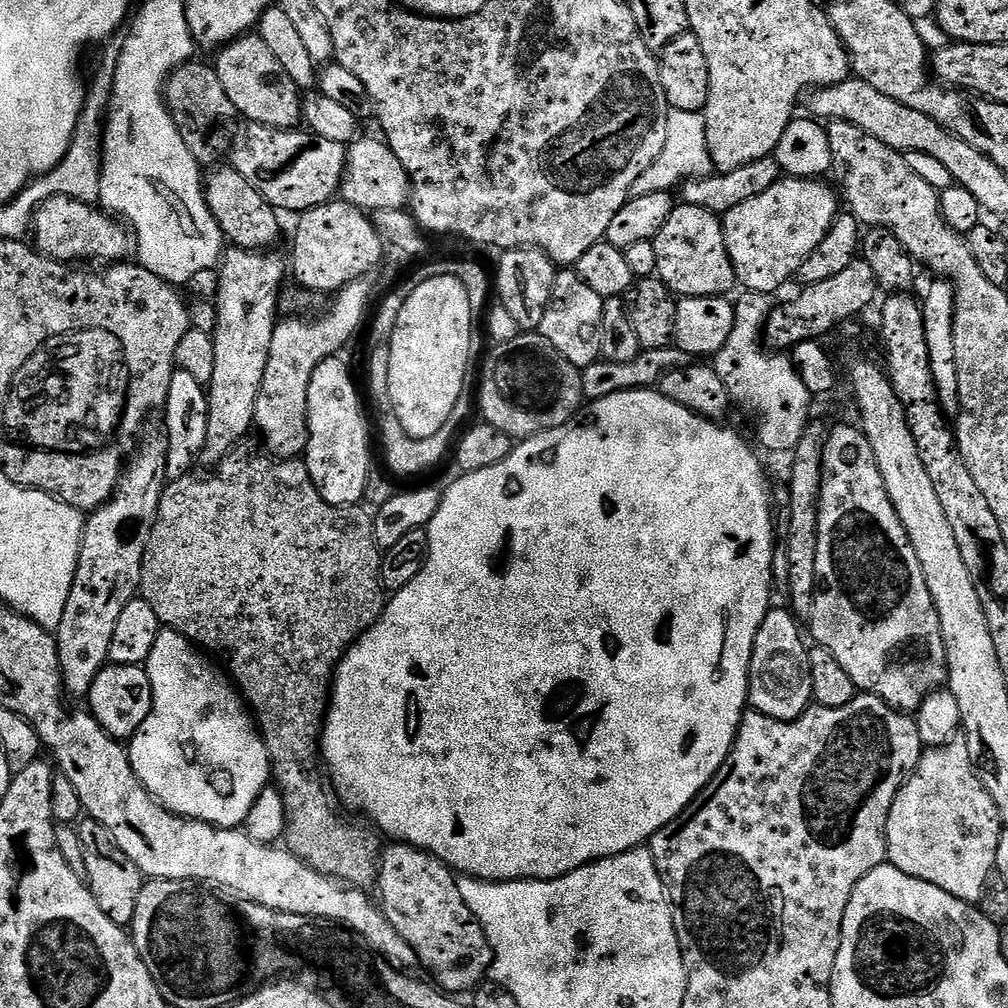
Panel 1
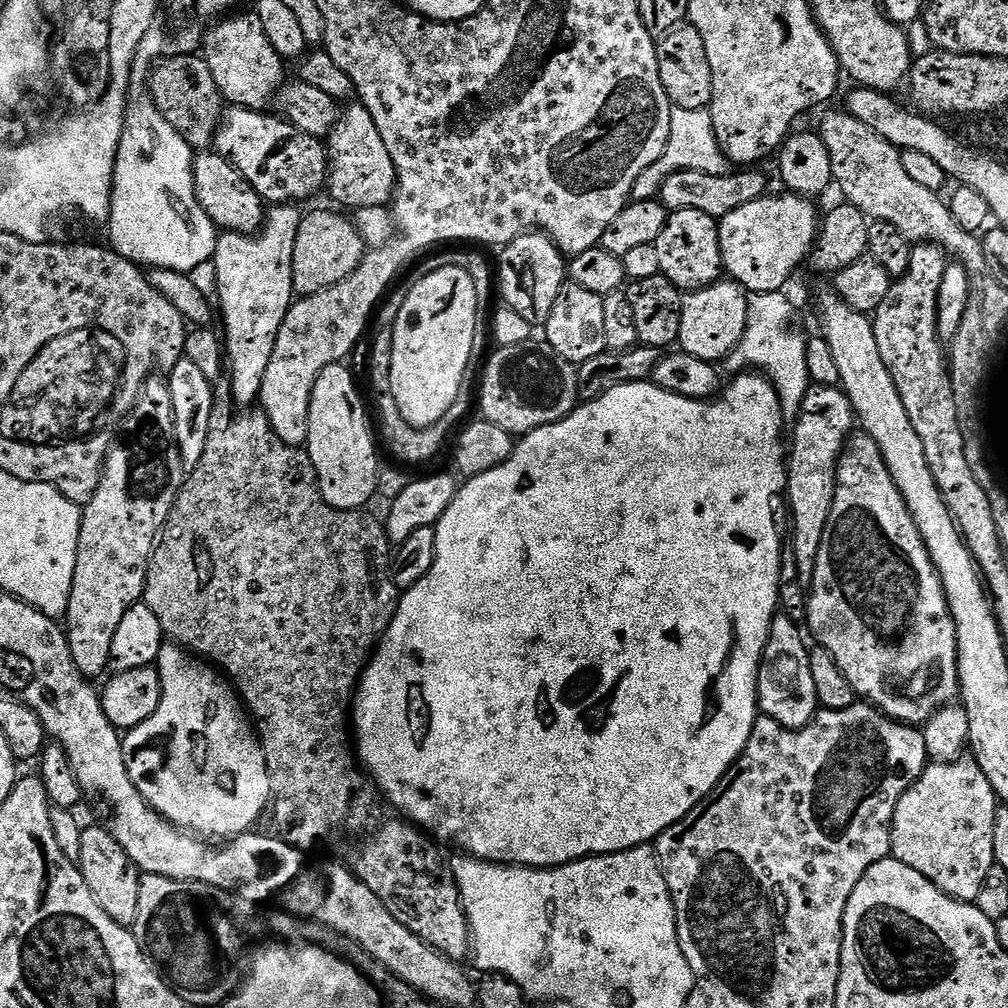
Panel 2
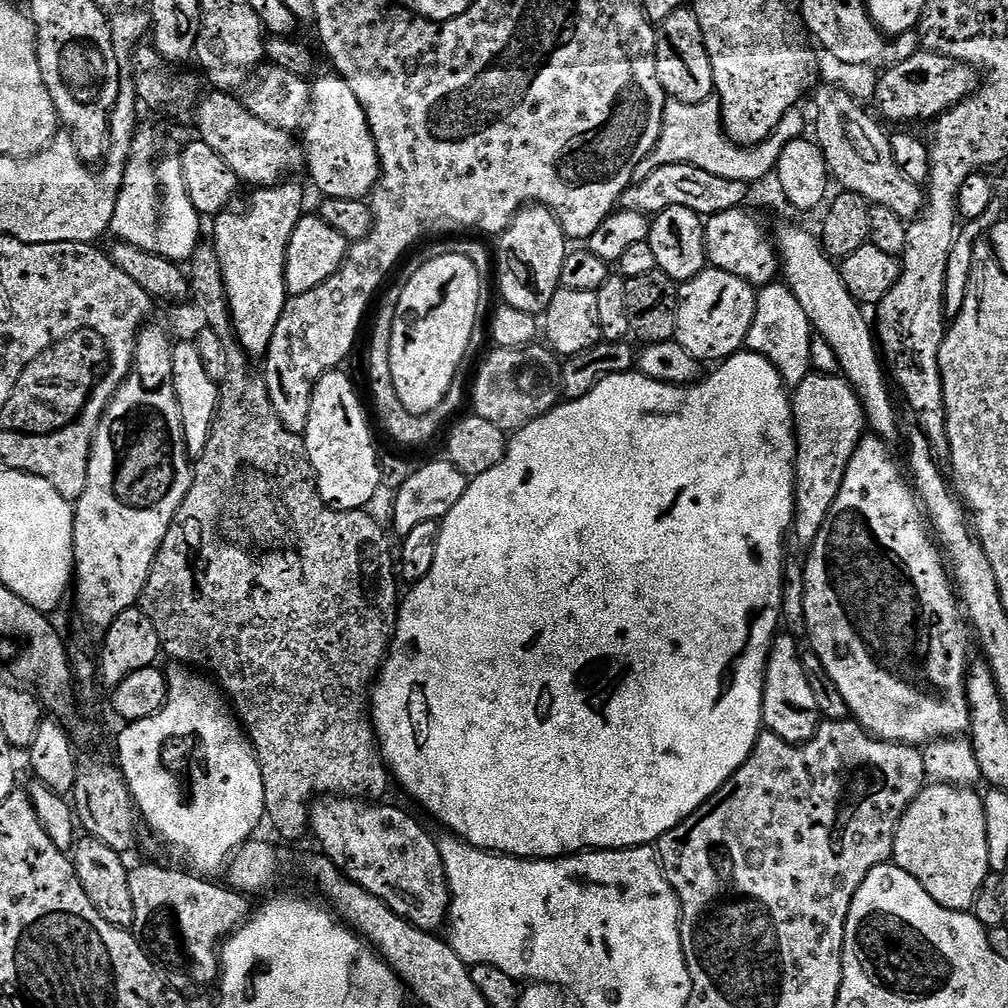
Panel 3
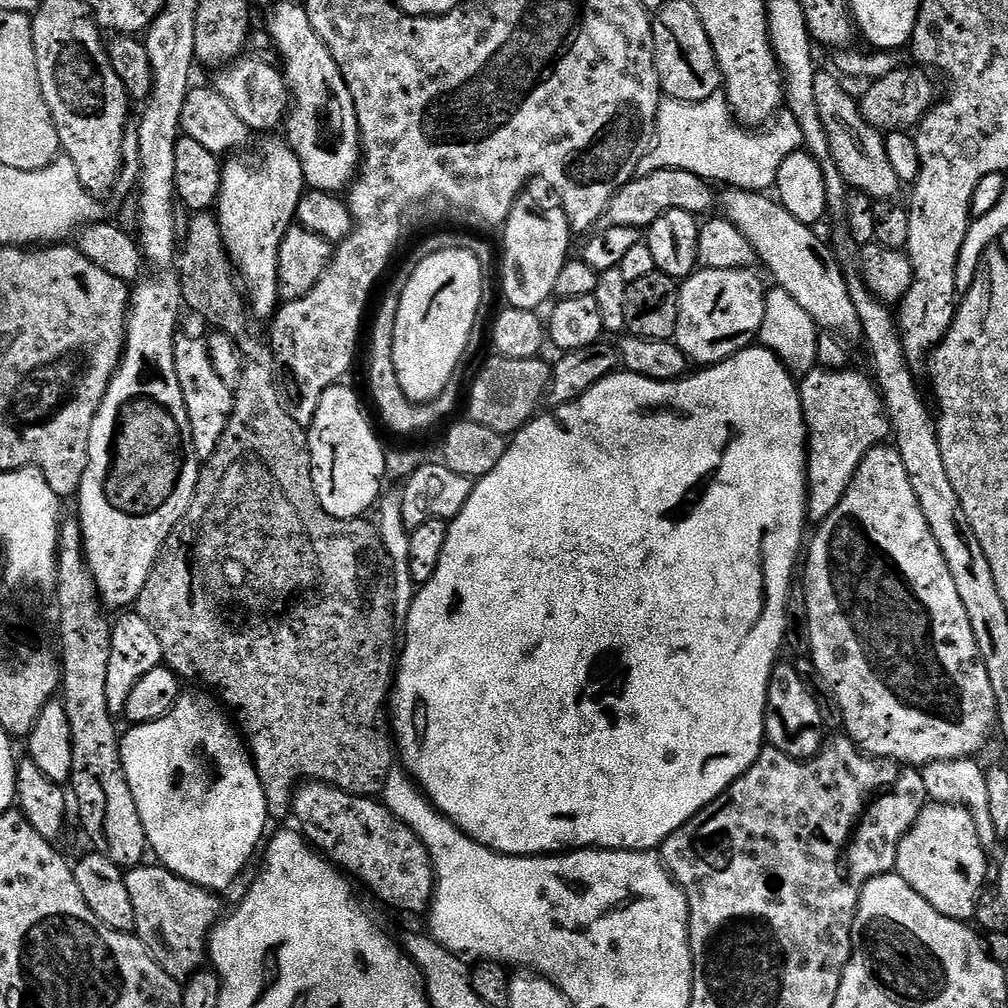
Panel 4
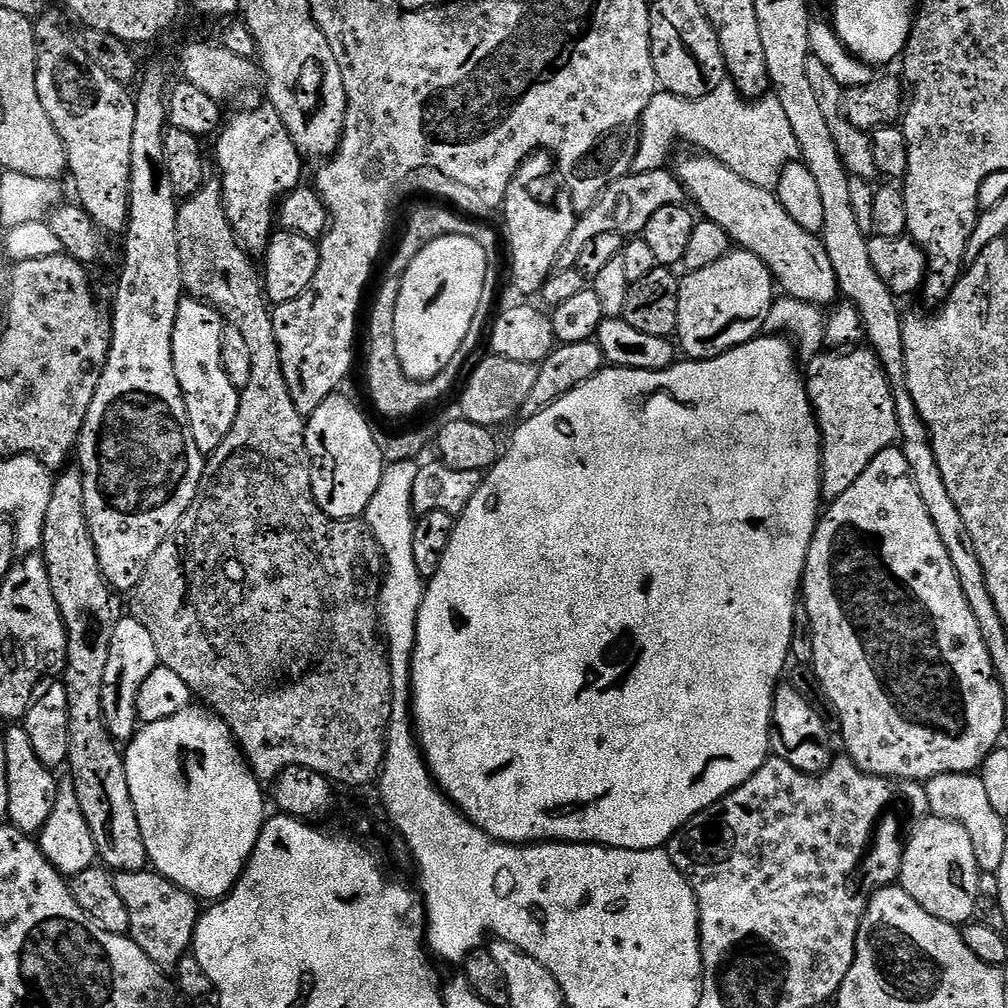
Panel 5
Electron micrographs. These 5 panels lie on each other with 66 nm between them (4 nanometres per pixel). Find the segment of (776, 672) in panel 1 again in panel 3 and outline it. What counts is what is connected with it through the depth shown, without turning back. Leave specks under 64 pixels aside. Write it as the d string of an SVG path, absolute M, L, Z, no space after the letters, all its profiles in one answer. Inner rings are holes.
M777 635L768 651L768 661L764 671L764 722L763 727L773 732L787 744L805 744L814 738L816 729L820 727L822 717L818 710L818 702L814 698L814 690L810 690L810 678L806 678L806 670L802 659L802 648L796 645L792 636Z

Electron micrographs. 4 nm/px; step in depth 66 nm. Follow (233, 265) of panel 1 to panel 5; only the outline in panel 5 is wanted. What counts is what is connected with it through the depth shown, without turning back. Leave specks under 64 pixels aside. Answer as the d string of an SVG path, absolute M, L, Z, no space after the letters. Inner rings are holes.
M270 106L252 108L249 112L236 112L223 121L222 127L215 137L216 164L220 167L218 179L224 195L226 218L230 218L230 226L234 230L236 240L245 252L253 258L263 257L272 240L274 225L278 220L278 205L289 192L301 187L300 151L294 146L282 118Z

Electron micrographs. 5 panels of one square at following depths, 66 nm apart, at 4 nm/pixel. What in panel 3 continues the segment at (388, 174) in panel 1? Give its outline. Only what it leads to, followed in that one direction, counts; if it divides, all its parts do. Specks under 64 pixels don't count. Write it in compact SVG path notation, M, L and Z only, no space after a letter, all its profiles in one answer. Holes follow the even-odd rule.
M331 75L311 85L312 111L302 129L306 172L312 175L321 197L364 200L372 195L380 182L381 167L376 139L368 125L366 110L362 110L362 102L354 98L354 90L350 90L340 75Z

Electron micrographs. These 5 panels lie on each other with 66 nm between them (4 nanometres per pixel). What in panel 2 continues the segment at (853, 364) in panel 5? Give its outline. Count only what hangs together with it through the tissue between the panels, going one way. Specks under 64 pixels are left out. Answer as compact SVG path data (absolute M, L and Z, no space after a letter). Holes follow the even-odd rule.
M809 387L800 413L791 425L790 447L786 452L786 501L792 511L792 556L804 586L811 585L814 566L818 562L818 546L822 546L822 534L826 534L826 522L836 493L836 464L853 432L852 404L843 388Z

